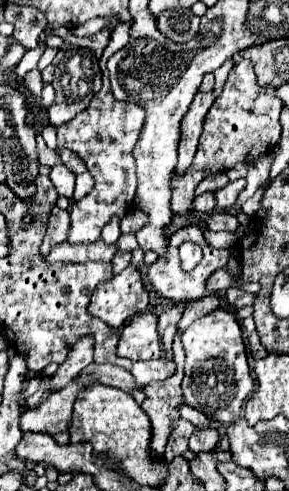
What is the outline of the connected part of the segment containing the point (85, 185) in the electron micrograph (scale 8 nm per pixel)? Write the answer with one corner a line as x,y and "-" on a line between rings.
85,171
83,175
77,175
77,185
75,185
75,195
73,195
73,201
79,201
81,197
85,197
91,189
93,189
95,181
91,177
89,171

